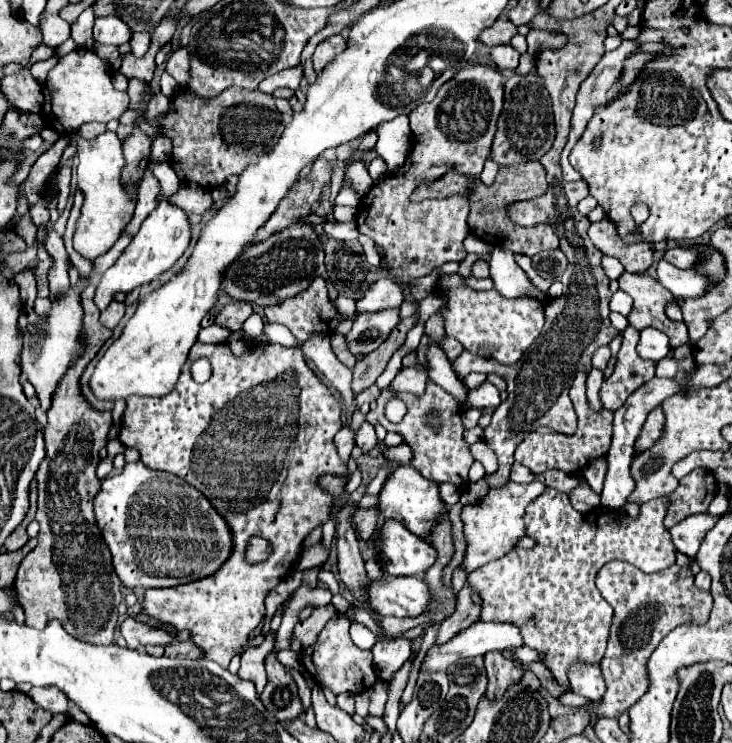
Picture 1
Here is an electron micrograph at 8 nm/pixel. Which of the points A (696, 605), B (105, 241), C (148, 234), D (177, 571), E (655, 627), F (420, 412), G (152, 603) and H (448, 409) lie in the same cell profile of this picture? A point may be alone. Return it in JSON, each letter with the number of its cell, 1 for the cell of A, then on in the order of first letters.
{"A":1,"B":2,"C":3,"D":4,"E":1,"F":5,"G":6,"H":5}

